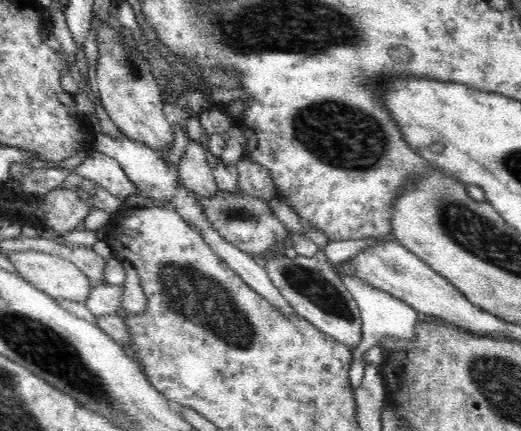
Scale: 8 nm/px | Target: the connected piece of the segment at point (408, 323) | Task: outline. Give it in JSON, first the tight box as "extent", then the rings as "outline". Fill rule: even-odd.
{"extent":[333,264,418,390],"outline":[[[339,264],[334,265],[333,268],[337,276],[344,282],[345,287],[348,288],[348,292],[357,301],[357,306],[361,313],[361,342],[358,344],[358,347],[352,350],[353,365],[350,371],[350,386],[352,390],[355,390],[362,385],[363,375],[365,373],[365,363],[362,361],[362,355],[371,347],[378,346],[378,343],[384,337],[416,341],[416,330],[414,329],[416,329],[418,315],[417,311],[412,309],[405,301],[400,301],[394,298],[394,296],[382,291],[382,289],[366,284],[363,279],[340,272]]]}

